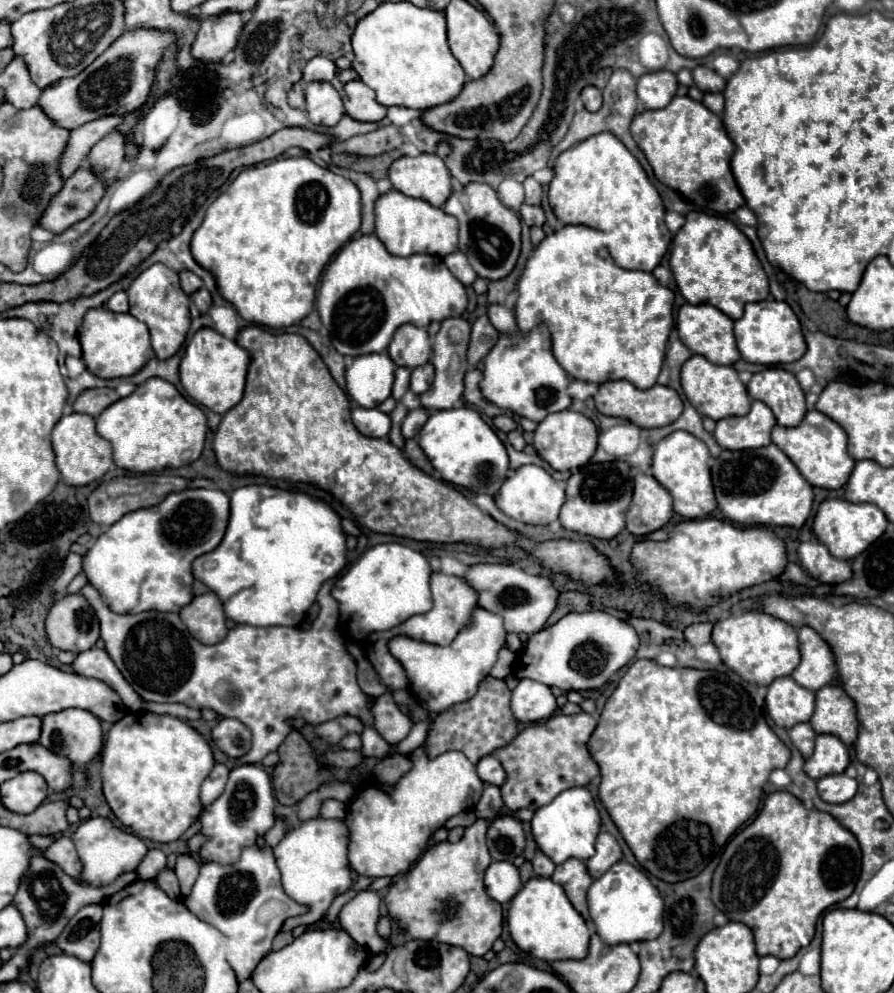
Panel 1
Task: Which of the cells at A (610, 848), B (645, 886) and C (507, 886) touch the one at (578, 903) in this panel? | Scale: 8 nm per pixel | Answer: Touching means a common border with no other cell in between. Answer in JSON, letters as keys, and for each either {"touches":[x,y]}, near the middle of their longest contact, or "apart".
{"A":{"touches":[587,871]},"B":{"touches":[587,903]},"C":"apart"}

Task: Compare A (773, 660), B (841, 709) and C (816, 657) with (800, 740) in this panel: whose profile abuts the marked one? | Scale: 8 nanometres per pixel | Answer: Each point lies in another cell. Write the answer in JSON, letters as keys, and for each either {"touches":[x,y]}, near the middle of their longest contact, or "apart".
{"A":"apart","B":{"touches":[812,728]},"C":"apart"}

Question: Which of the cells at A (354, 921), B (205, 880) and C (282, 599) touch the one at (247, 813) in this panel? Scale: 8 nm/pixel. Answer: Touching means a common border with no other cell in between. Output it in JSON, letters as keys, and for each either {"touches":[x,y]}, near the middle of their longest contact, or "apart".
{"A":"apart","B":{"touches":[233,861]},"C":"apart"}

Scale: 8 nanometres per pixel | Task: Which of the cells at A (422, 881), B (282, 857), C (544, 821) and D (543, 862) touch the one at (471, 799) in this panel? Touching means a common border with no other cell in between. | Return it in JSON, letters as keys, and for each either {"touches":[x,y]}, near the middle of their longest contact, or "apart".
{"A":{"touches":[412,864]},"B":{"touches":[348,847]},"C":"apart","D":"apart"}

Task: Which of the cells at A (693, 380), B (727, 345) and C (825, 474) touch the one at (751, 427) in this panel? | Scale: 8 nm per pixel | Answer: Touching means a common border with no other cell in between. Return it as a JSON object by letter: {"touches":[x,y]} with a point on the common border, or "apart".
{"A":{"touches":[737,415]},"B":"apart","C":{"touches":[770,432]}}

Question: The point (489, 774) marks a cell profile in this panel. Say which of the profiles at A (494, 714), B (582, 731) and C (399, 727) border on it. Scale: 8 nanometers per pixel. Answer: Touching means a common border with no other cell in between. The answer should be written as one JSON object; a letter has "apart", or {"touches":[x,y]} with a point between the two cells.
{"A":{"touches":[482,756]},"B":{"touches":[501,766]},"C":"apart"}

